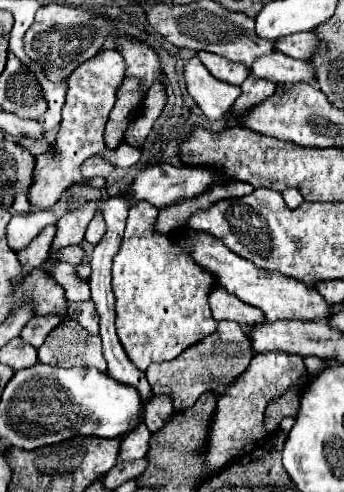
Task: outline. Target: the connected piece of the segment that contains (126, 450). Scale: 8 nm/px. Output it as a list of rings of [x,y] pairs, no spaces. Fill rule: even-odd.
[[[140,423],[134,431],[130,431],[130,435],[124,437],[122,445],[120,445],[120,459],[122,461],[134,461],[134,459],[142,459],[146,457],[148,449],[150,449],[150,429]]]

